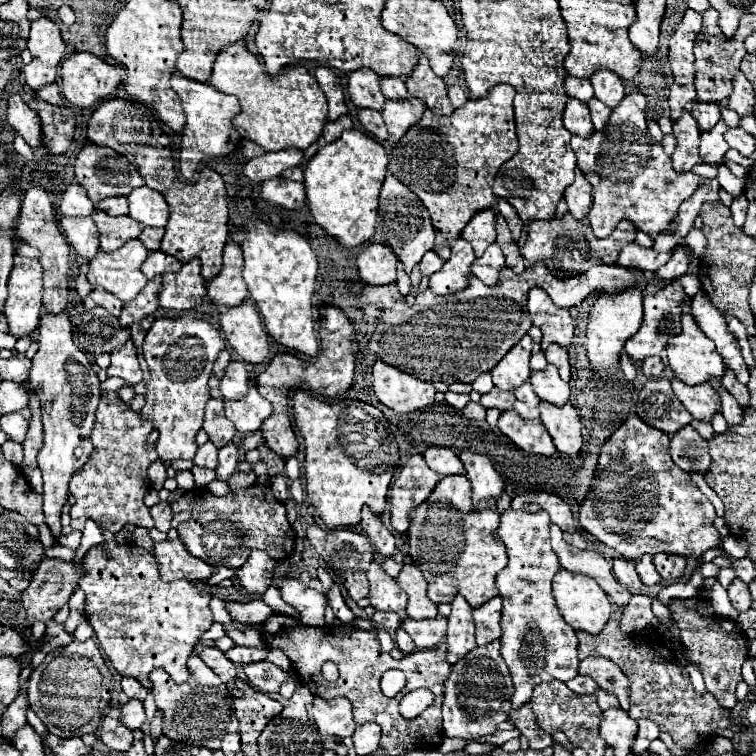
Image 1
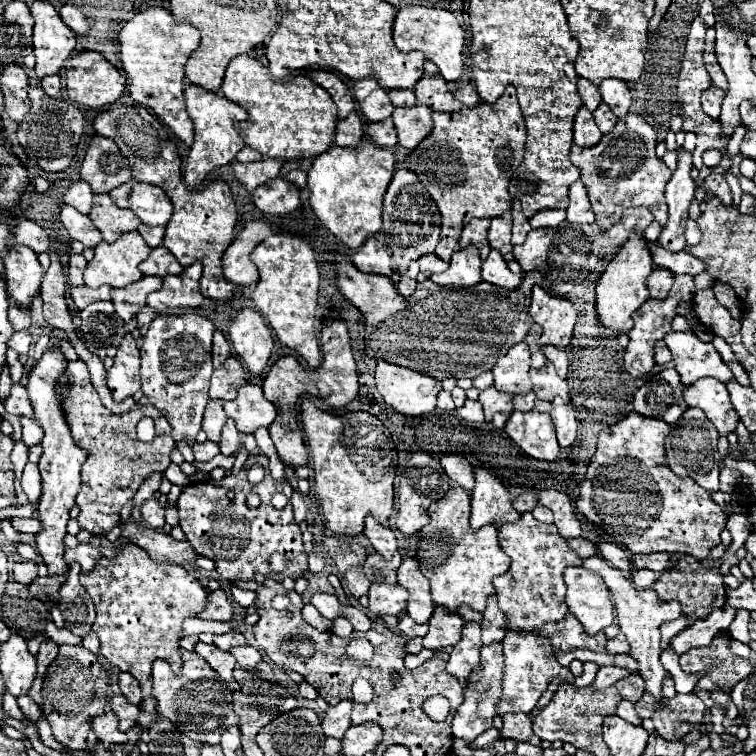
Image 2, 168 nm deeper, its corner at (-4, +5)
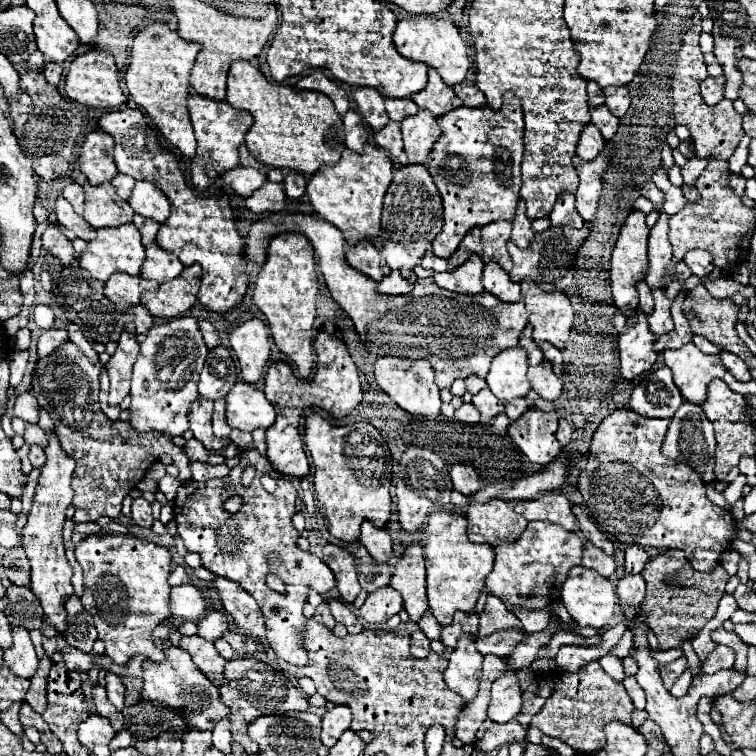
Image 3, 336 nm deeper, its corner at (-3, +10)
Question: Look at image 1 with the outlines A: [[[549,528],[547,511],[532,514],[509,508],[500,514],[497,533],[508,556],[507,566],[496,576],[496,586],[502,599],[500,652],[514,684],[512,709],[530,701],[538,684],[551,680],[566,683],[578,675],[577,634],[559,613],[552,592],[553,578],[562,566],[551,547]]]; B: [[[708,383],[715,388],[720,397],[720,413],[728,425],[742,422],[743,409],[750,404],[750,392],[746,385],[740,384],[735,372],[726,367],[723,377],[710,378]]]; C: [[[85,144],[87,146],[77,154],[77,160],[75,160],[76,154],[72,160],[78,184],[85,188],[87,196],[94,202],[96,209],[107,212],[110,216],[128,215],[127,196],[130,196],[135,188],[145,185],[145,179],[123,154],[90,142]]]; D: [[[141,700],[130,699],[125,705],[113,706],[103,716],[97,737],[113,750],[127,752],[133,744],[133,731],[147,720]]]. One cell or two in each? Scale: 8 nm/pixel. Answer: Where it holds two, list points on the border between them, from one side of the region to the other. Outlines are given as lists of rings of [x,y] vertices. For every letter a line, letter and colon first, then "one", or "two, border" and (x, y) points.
A: one
B: two, border (720, 379), (720, 384), (742, 409)
C: two, border (126, 196), (115, 195), (106, 197), (100, 199), (95, 204)
D: two, border (120, 706), (119, 720), (132, 731)

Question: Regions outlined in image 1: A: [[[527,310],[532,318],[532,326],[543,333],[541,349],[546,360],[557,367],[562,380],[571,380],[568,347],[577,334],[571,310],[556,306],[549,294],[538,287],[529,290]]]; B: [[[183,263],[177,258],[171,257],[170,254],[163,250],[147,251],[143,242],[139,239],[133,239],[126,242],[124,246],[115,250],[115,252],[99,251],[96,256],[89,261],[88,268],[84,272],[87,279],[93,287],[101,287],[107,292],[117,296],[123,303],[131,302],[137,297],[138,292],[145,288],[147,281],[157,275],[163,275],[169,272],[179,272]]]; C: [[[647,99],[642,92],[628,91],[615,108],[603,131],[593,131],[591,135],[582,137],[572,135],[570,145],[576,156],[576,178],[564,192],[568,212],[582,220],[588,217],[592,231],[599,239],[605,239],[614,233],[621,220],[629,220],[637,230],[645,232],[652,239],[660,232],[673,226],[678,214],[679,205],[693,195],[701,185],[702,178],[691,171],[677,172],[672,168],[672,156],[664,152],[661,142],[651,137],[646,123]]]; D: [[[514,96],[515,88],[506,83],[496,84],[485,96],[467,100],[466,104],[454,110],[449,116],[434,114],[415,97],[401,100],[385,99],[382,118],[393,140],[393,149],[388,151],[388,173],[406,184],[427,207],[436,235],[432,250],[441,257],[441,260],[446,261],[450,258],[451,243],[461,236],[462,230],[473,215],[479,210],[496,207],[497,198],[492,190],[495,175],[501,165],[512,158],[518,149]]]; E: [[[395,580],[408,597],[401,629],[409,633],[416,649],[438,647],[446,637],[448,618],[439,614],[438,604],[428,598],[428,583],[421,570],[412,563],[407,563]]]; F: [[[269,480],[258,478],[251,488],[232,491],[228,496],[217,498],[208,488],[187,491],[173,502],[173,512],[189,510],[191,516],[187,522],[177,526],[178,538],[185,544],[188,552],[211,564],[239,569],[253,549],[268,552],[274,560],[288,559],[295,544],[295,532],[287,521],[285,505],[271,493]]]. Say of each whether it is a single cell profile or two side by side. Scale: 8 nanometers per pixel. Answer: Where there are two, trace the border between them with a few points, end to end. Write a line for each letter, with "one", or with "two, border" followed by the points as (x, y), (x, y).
A: two, border (567, 349), (563, 345), (554, 342), (544, 351)
B: two, border (150, 251), (140, 265), (140, 271), (148, 279)
C: two, border (576, 167), (592, 187), (592, 203), (588, 216)
D: two, border (425, 106), (418, 120), (398, 140), (393, 142)
E: two, border (438, 613), (435, 617), (420, 619), (411, 618), (404, 614)
F: one

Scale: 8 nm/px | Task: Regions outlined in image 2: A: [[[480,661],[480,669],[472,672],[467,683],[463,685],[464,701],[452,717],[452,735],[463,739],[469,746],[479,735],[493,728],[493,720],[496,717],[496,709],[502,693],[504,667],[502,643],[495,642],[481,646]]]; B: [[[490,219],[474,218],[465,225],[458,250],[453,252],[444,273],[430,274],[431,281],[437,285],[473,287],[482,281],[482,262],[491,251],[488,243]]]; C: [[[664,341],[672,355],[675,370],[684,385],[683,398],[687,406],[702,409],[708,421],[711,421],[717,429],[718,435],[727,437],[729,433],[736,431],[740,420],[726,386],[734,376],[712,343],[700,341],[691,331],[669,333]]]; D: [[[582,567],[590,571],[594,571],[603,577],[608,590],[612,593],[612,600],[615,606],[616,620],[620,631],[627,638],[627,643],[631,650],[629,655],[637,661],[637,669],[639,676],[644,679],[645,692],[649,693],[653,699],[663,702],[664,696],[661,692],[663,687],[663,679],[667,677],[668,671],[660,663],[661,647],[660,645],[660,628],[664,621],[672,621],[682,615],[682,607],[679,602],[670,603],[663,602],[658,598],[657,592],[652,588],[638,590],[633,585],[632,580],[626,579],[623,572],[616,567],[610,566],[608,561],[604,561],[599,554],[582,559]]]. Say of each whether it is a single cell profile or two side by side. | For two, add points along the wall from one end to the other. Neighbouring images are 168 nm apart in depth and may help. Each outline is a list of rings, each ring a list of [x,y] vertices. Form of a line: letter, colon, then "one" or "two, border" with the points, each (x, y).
A: one
B: two, border (458, 248), (473, 245), (478, 250), (479, 258), (482, 261)
C: two, border (725, 384), (717, 378), (704, 376), (688, 386), (684, 386)
D: one

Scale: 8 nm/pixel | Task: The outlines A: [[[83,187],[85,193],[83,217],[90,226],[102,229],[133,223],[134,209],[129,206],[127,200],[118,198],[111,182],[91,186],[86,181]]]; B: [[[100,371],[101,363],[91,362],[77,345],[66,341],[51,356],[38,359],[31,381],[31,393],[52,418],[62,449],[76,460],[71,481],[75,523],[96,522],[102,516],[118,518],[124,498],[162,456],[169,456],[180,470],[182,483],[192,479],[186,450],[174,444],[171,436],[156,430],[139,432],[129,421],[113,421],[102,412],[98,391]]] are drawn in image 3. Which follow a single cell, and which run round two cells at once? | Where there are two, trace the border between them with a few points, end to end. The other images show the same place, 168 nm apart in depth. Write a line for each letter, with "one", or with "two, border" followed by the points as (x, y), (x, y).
A: one
B: one

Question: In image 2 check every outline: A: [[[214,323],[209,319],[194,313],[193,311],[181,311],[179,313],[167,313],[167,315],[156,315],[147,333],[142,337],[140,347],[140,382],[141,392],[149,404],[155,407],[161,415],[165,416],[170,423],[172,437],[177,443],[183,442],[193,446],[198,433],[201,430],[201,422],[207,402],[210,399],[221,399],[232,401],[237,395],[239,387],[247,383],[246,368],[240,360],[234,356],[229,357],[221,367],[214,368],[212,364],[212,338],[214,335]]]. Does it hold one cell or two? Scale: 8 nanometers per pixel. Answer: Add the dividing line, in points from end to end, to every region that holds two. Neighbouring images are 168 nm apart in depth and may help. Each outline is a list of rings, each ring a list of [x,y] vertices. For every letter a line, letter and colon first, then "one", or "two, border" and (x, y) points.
A: two, border (214, 368), (207, 389), (209, 400)

